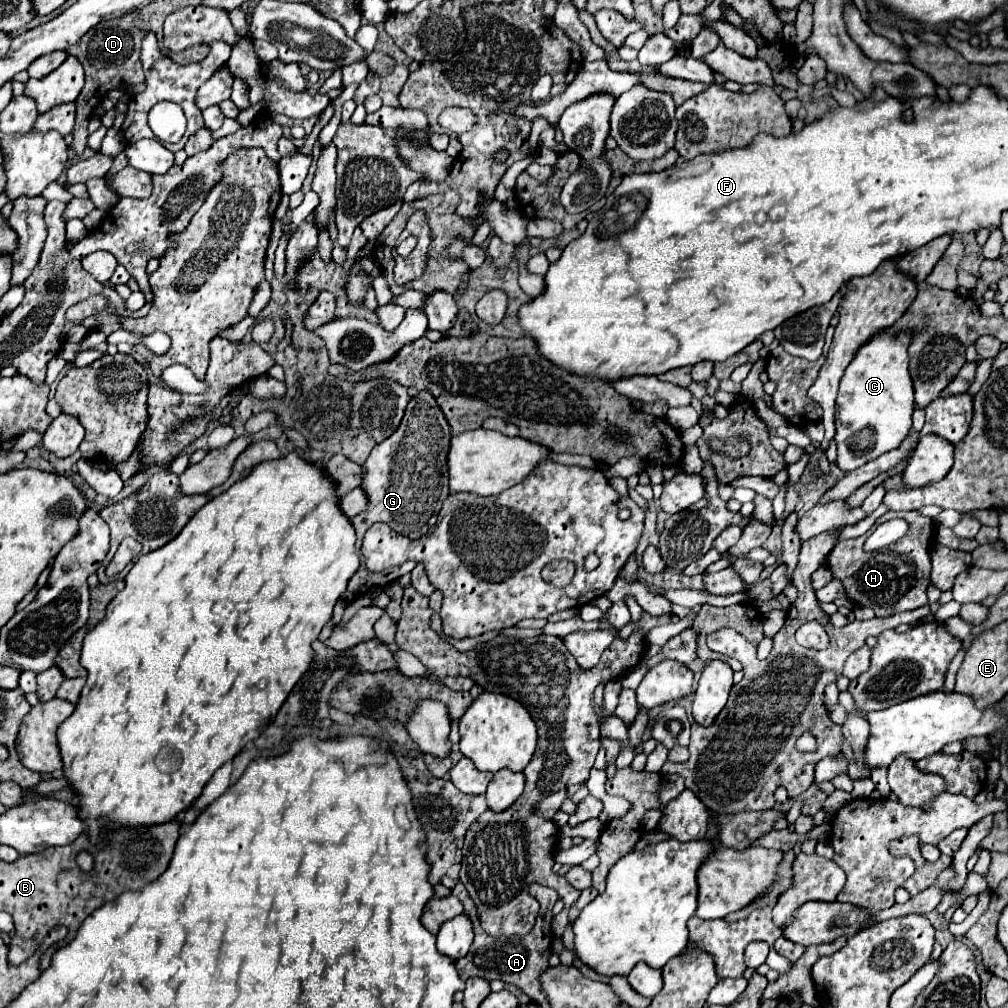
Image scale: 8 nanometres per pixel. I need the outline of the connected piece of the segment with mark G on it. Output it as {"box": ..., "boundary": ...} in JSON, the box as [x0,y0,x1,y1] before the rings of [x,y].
{"box":[350,394,450,542],"boundary":[[[416,394],[406,408],[400,428],[380,442],[364,464],[362,490],[366,492],[368,506],[364,514],[350,520],[358,534],[358,542],[374,522],[386,522],[394,532],[408,538],[420,538],[436,524],[442,502],[450,494],[446,468],[450,436],[450,426],[432,394]]]}

